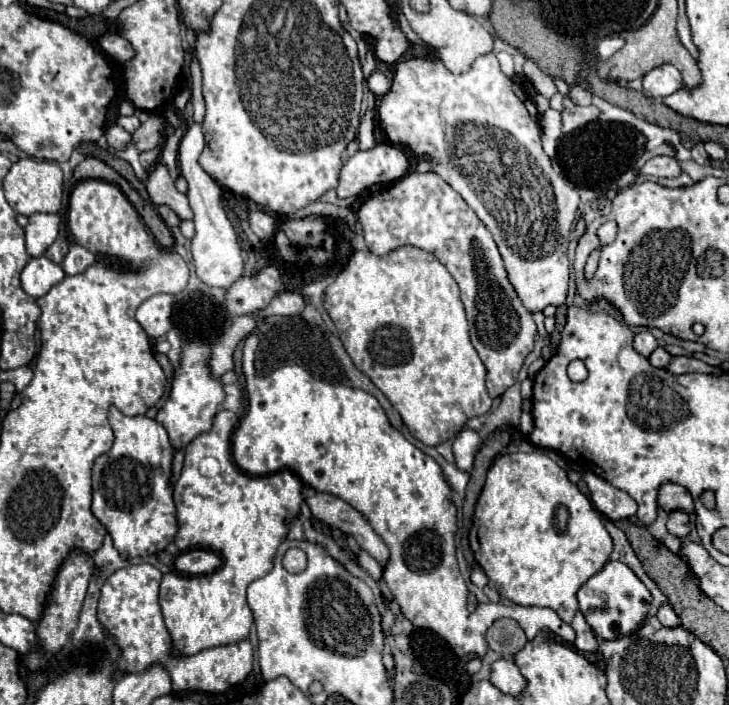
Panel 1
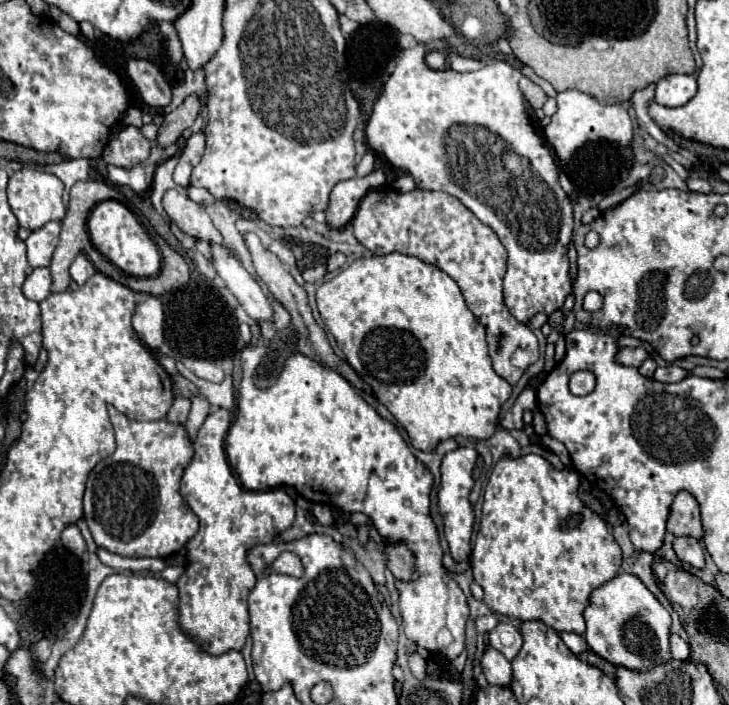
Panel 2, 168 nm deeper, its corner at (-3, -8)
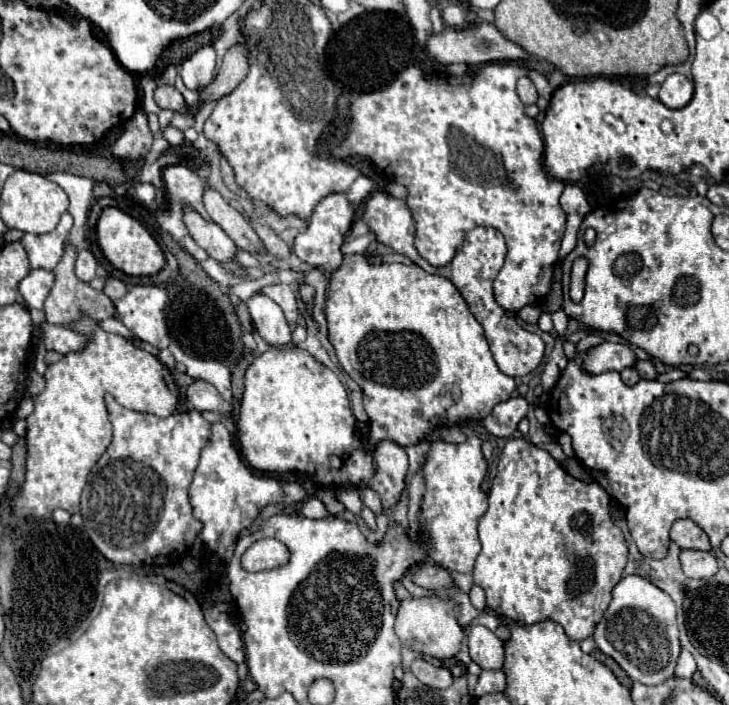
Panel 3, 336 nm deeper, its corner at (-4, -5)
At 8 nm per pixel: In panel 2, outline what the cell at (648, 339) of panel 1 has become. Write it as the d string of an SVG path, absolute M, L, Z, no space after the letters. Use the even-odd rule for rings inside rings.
M638 346L638 348L620 348L618 350L618 362L620 364L626 364L626 366L642 366L642 362L648 358L648 352L646 348Z

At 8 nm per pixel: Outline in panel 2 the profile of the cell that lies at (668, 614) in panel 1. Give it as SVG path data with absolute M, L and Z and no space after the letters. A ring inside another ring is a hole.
M670 634L670 652L672 652L672 658L678 658L678 660L688 660L690 656L690 648L686 640L682 640L678 634Z

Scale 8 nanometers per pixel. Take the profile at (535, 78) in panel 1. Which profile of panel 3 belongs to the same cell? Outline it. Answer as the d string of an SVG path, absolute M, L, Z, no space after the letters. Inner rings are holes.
M521 77L517 81L517 93L519 93L519 99L525 103L525 105L533 105L537 101L537 91L535 91L535 85L531 83L529 77Z

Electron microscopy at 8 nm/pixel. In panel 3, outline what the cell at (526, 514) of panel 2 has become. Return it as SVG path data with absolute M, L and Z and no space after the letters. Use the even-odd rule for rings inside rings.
M527 437L509 439L499 457L497 477L489 489L489 509L479 519L477 531L481 553L475 561L473 581L483 587L489 609L521 623L551 619L575 641L593 635L627 563L625 537L611 517L609 495L599 483L583 483L571 477L559 461Z

